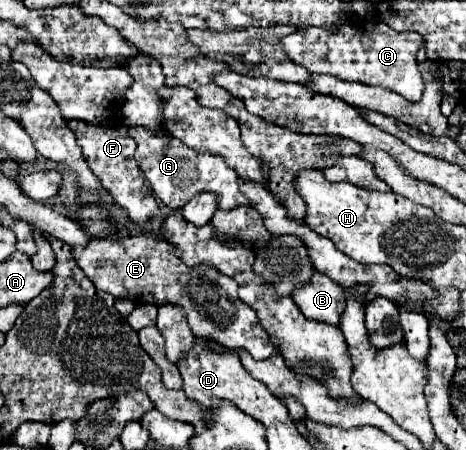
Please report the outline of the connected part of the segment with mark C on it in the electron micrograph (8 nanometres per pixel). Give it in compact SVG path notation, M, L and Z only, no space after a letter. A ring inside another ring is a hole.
M361 21L361 23L345 23L341 25L335 33L327 33L327 29L319 27L319 29L297 29L295 33L283 37L283 51L287 53L287 57L299 65L303 65L305 69L309 69L311 73L319 73L319 75L333 75L339 77L343 81L357 81L357 83L365 83L365 85L377 85L377 87L387 87L399 95L403 95L409 101L419 101L423 91L425 91L425 81L421 77L419 65L415 61L415 53L421 45L421 35L413 33L413 31L395 31L389 25L375 21Z

